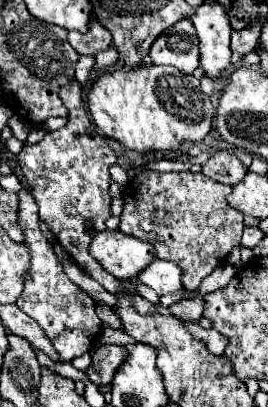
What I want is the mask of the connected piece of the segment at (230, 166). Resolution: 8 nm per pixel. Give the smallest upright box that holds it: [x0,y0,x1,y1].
[202,151,248,185]

